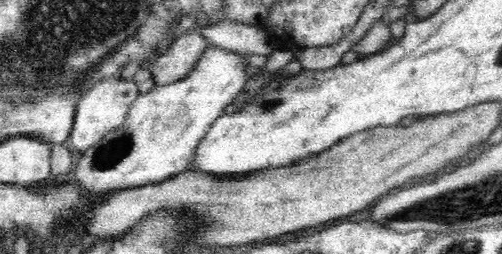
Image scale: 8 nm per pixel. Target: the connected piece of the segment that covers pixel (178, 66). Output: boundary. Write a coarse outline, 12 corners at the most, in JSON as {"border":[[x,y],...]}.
{"border":[[196,30],[148,65],[155,85],[185,79],[208,46]]}

